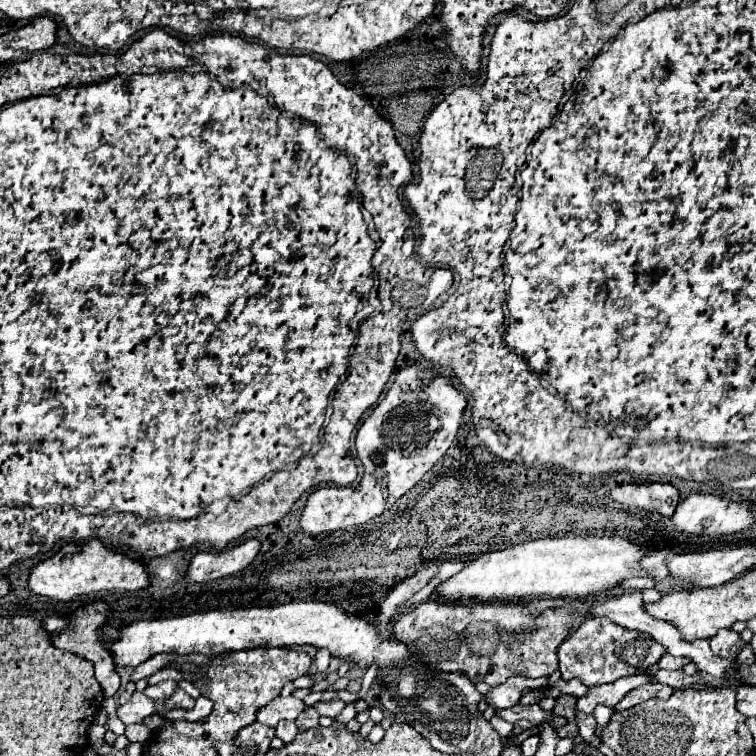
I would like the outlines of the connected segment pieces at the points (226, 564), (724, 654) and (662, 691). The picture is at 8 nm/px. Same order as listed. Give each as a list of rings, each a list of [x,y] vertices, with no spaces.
[[[251,538],[251,540],[237,544],[231,550],[199,552],[189,566],[187,580],[189,582],[209,582],[209,580],[217,580],[217,578],[241,572],[245,566],[253,562],[259,548],[261,548],[259,540]]]
[[[719,630],[711,640],[711,650],[715,656],[721,656],[721,658],[729,658],[729,660],[735,660],[737,654],[743,650],[743,640],[739,638],[737,632],[733,630]]]
[[[655,682],[655,684],[645,684],[645,686],[639,686],[639,688],[631,690],[631,692],[615,706],[615,710],[617,710],[617,712],[619,712],[619,710],[627,710],[627,708],[633,708],[633,706],[645,702],[645,700],[651,700],[651,698],[661,698],[661,700],[665,700],[665,698],[669,698],[671,694],[673,694],[673,688],[669,688],[669,686],[665,686],[665,684],[659,684],[659,682]]]

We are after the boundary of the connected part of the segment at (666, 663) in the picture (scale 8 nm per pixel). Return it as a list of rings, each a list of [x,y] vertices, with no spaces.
[[[665,654],[665,656],[659,660],[659,666],[665,668],[665,670],[679,670],[679,668],[683,668],[683,666],[689,664],[689,662],[691,662],[691,658],[675,658],[675,656],[671,656],[671,654]]]

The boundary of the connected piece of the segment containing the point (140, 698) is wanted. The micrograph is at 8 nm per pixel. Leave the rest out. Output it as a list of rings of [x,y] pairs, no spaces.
[[[135,692],[127,704],[117,708],[117,718],[125,726],[129,726],[129,724],[143,722],[143,718],[151,716],[153,712],[155,712],[155,702],[151,698],[147,698],[143,692]]]

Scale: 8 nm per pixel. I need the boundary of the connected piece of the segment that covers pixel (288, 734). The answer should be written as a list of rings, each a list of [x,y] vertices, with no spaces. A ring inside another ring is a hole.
[[[283,720],[277,726],[277,738],[281,738],[285,744],[289,744],[291,740],[295,740],[297,732],[299,732],[299,728],[295,726],[295,722],[289,722],[289,720]]]

